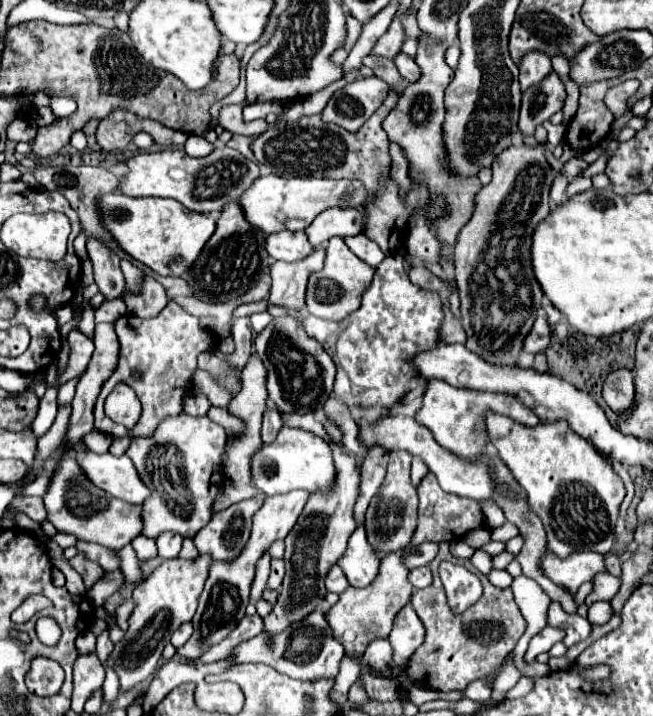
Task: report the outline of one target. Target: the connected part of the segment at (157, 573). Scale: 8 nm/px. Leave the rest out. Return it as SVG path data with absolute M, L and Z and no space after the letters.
M200 554L196 560L184 560L184 558L164 560L142 584L134 588L132 600L136 602L136 608L128 620L130 628L124 640L116 644L108 660L108 664L116 670L120 686L124 690L142 684L150 674L158 670L158 660L162 656L164 644L168 644L174 630L178 630L184 622L190 622L196 612L198 596L208 578L210 564L212 564L210 554Z

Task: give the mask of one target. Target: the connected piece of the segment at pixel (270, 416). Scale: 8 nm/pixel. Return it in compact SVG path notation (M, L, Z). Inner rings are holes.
M276 406L272 408L266 408L264 412L264 422L262 422L262 442L264 444L270 444L274 442L278 430L282 428L282 420L280 420L280 412Z

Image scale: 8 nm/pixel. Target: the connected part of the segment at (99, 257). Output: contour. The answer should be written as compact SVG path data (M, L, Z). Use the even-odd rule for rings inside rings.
M88 238L88 258L93 263L94 280L106 300L114 300L124 290L124 274L120 270L120 258L100 238Z

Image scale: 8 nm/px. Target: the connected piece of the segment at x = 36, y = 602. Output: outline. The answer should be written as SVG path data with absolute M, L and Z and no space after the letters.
M28 596L20 608L16 608L12 612L11 620L16 622L16 624L22 624L22 622L28 622L34 614L38 614L42 608L48 608L50 602L44 600L42 596Z

